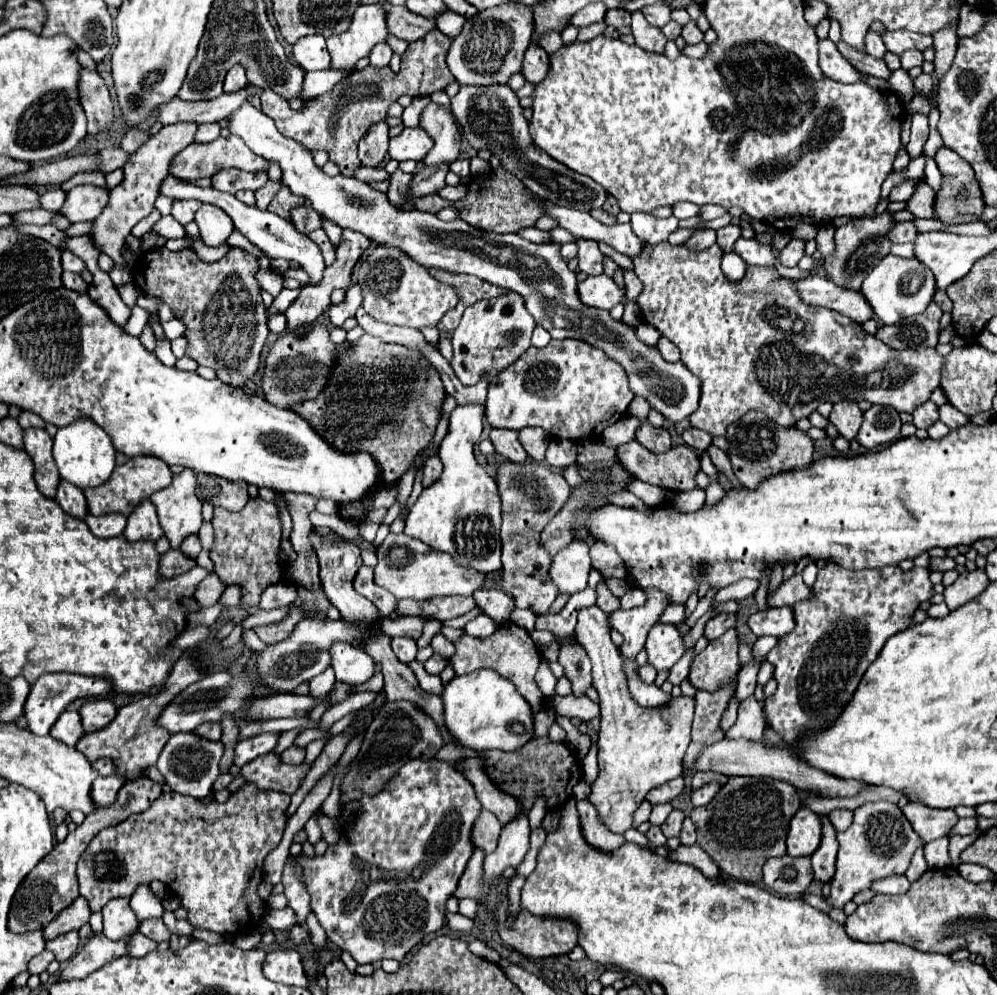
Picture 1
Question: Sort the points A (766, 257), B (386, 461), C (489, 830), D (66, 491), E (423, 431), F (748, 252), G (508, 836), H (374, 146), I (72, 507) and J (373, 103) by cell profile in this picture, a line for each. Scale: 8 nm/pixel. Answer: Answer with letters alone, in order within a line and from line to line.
A F
B E
C
D I
G
H
J

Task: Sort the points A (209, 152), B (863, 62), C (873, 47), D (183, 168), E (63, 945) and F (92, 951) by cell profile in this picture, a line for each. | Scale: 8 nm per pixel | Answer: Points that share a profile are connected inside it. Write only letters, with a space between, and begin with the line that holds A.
A D
B
C
E
F

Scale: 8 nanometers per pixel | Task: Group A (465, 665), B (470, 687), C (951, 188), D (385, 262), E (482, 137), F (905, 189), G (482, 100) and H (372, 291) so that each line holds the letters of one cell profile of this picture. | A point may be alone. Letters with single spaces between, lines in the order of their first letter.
A
B
C
D H
E G
F

